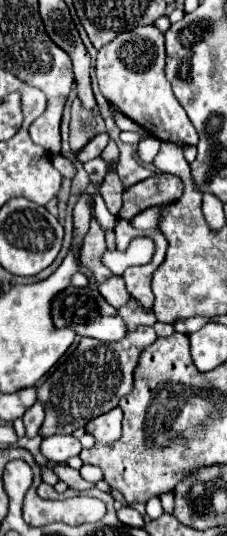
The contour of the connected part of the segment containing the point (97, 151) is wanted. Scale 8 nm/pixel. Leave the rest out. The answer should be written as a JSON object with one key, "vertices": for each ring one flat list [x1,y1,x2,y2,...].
{"vertices":[[108,134,96,136,96,138,90,140,90,142,84,146,84,150,78,154,78,160,80,160,80,162,88,162,88,160,92,160,92,158,98,158,98,156,102,154,102,150,106,148,108,140,110,140]]}

